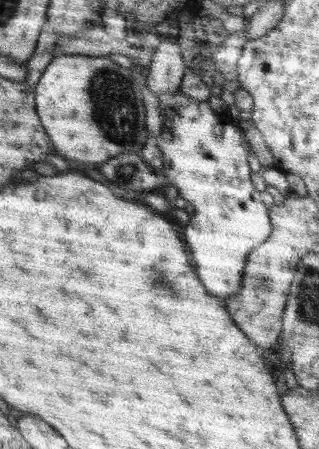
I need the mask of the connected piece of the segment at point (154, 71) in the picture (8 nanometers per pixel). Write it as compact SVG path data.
M165 36L155 48L151 64L148 65L146 87L160 98L162 94L178 91L187 67L177 37Z

